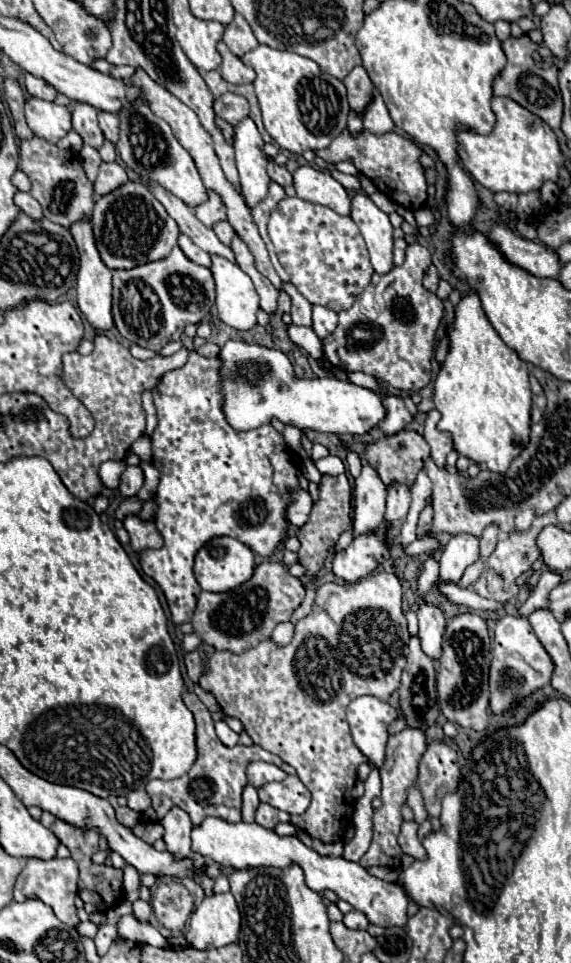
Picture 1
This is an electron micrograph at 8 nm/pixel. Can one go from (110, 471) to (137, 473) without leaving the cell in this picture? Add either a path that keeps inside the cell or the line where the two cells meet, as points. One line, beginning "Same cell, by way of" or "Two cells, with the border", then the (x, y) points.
Two cells, with the border (117, 491), (120, 484), (121, 476), (123, 475), (123, 472), (127, 469), (128, 465)

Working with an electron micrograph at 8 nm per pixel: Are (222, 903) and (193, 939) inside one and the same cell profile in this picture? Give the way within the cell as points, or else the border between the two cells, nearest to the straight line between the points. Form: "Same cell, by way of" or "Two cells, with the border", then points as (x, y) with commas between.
Same cell, by way of (207, 922)

